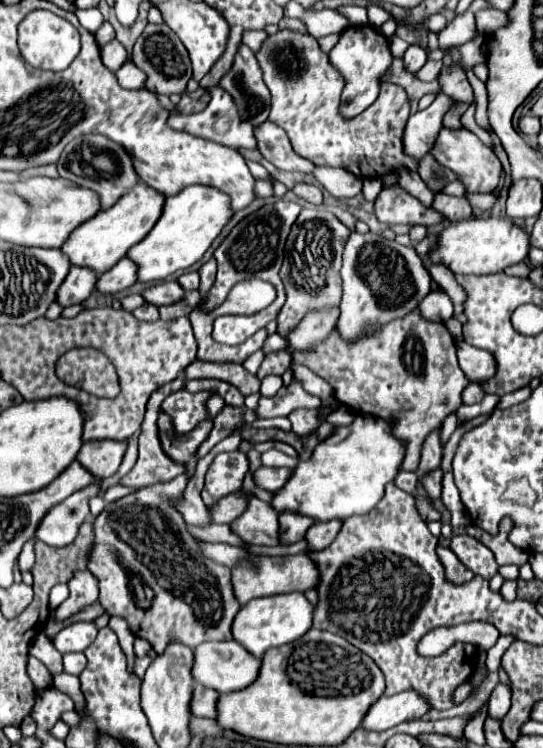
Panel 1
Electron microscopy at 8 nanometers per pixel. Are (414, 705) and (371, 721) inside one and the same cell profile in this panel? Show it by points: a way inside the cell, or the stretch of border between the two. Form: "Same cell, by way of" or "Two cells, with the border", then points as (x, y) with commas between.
Same cell, by way of (392, 717)

